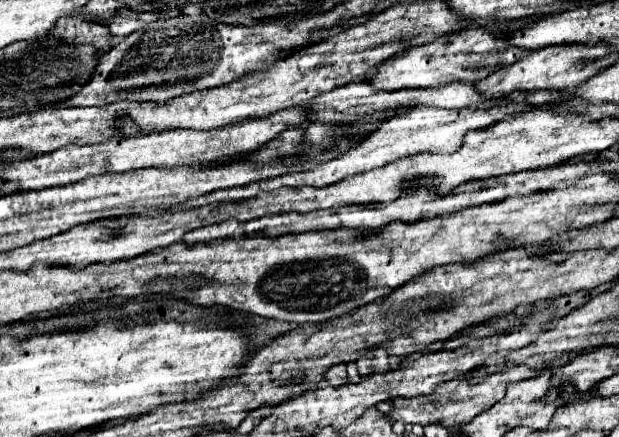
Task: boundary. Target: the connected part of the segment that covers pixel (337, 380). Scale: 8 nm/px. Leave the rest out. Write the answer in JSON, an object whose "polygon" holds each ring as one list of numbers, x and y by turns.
{"polygon":[[341,362,339,366,329,366,329,372,325,372,325,378,327,378,327,382,331,384,331,386,343,386,343,384,347,384,349,380,347,380,347,370,345,370,345,364]]}

